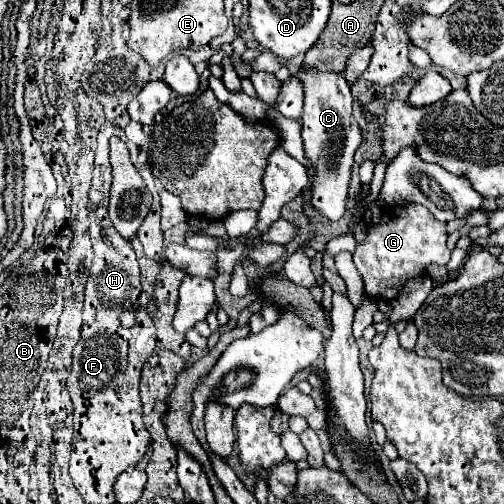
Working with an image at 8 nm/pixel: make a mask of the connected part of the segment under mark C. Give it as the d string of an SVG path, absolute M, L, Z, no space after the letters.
M308 67L308 69L300 69L296 75L302 83L304 89L304 111L302 111L302 139L304 139L304 147L306 147L306 155L308 159L314 163L316 167L316 181L312 185L312 203L314 207L328 219L338 221L347 210L347 202L349 199L349 181L350 167L354 163L354 151L358 149L358 145L362 143L362 135L360 135L360 127L352 115L352 93L350 87L344 79L342 73L336 71L328 71L328 73L320 73L316 67Z

